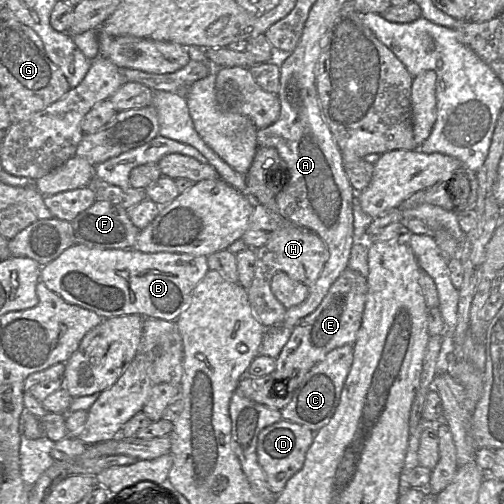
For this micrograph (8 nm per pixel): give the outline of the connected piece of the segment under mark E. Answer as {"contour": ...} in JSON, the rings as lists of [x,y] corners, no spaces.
{"contour":[[[347,267],[331,285],[318,307],[293,327],[287,343],[276,358],[276,367],[270,373],[274,382],[284,384],[284,394],[291,394],[305,374],[331,350],[346,344],[353,345],[361,325],[366,294],[366,277]]]}

